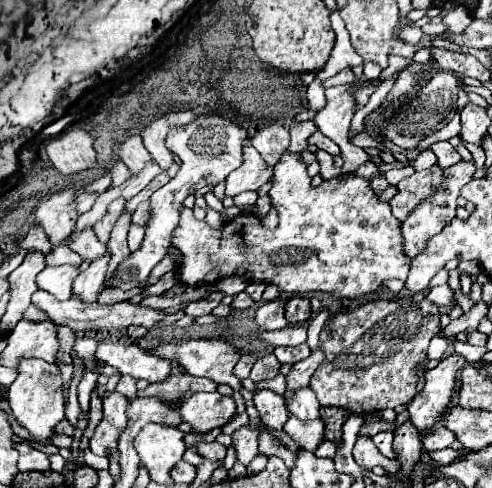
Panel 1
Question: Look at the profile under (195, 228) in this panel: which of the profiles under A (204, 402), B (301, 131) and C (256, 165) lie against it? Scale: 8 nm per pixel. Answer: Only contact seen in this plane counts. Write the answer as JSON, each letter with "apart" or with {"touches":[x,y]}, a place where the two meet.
{"A":"apart","B":{"touches":[290,142]},"C":{"touches":[263,157]}}

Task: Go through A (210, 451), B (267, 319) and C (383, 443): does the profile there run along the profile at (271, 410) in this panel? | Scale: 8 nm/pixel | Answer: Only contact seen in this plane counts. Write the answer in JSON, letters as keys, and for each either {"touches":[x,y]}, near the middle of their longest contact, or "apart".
{"A":"apart","B":"apart","C":"apart"}

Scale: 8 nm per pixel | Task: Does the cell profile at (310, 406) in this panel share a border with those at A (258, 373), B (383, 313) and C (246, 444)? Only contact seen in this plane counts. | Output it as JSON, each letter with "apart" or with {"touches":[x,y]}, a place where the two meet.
{"A":"apart","B":{"touches":[315,395]},"C":"apart"}

